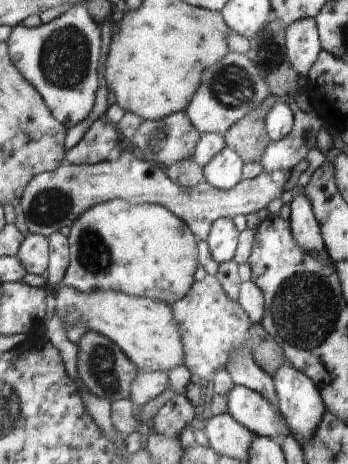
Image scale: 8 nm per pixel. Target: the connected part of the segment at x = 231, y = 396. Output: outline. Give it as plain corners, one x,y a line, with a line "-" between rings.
235,385
228,393
228,411
255,436
283,440
293,436
289,421
278,407
250,388

